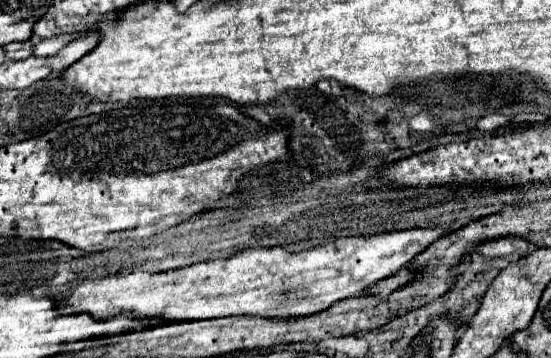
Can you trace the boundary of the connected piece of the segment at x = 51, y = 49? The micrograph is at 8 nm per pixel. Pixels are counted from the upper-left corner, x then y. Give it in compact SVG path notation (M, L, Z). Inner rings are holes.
M70 34L70 36L62 36L62 38L54 38L54 40L40 40L36 46L34 46L34 54L38 56L52 56L56 54L62 46L66 46L70 40L78 38L80 34Z

